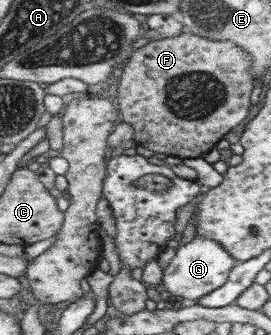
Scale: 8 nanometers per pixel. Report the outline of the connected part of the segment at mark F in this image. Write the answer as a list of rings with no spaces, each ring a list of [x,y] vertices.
[[[184,26],[177,36],[149,42],[136,50],[125,64],[115,102],[121,114],[120,120],[132,126],[134,142],[154,153],[181,159],[203,158],[248,116],[254,90],[252,69],[251,55],[232,40],[203,38]]]

